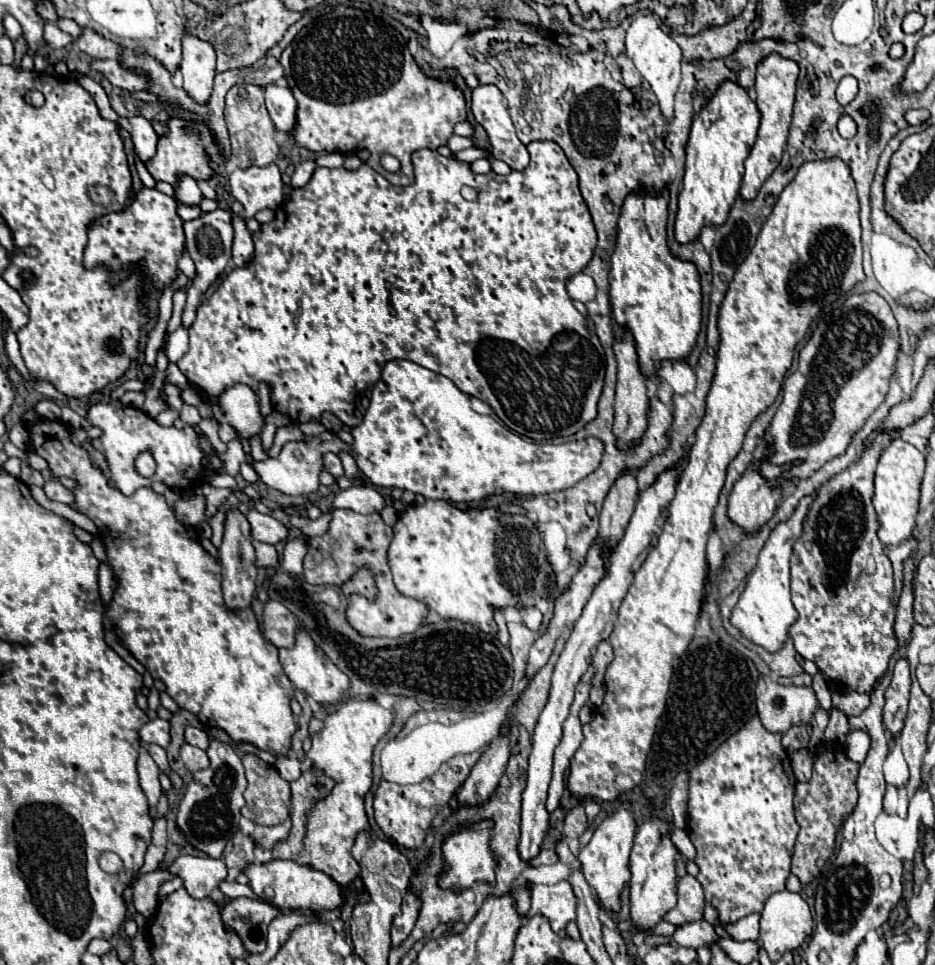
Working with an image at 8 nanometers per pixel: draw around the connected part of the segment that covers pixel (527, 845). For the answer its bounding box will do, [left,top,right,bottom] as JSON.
[518,477,678,861]

